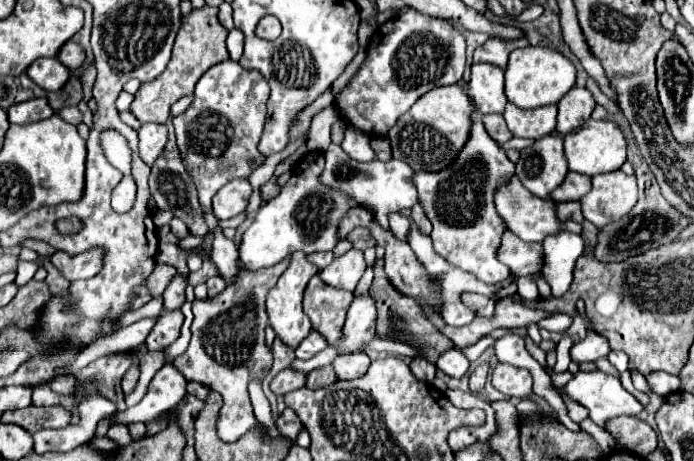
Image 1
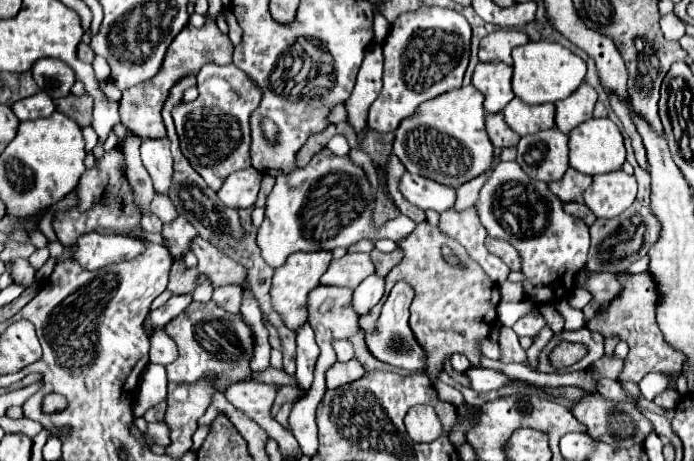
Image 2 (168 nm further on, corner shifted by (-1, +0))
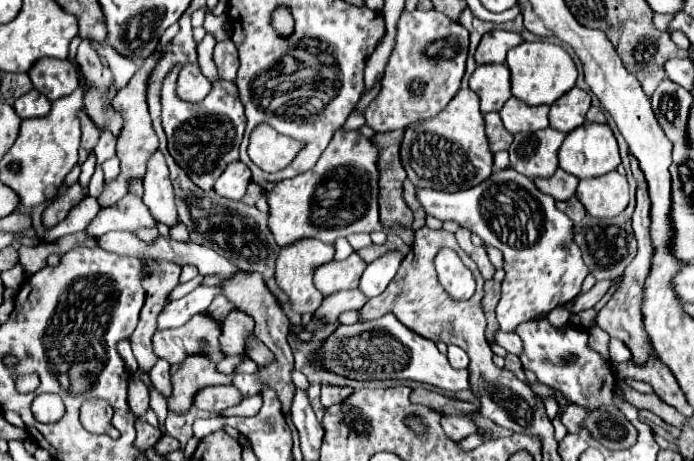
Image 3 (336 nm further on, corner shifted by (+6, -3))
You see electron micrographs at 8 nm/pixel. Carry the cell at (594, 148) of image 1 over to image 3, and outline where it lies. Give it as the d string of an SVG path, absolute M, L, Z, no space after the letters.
M584 123L570 131L560 147L558 153L560 167L566 173L572 173L578 179L590 179L590 177L600 177L620 165L620 153L618 153L618 143L608 125L602 123Z

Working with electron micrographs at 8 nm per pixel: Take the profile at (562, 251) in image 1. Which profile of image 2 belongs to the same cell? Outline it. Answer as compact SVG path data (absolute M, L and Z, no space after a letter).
M561 298L557 304L555 304L557 311L564 317L564 328L567 330L578 330L586 325L586 320L582 310L572 308L567 298Z

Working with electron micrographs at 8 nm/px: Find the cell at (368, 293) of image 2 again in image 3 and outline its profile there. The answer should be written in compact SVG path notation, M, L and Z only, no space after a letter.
M388 251L386 255L372 261L360 279L360 289L364 291L364 295L368 297L380 295L396 275L402 259L404 257L400 251Z

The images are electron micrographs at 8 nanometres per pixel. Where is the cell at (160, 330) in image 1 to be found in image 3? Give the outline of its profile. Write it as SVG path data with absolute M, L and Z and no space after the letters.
M158 359L158 363L152 367L150 375L150 383L152 387L162 393L166 399L172 395L172 383L170 383L170 363L166 363L164 359Z

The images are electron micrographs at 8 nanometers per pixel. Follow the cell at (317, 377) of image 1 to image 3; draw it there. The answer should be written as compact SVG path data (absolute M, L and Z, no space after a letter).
M190 355L172 367L172 397L168 399L168 409L174 413L184 413L192 407L194 393L206 385L218 385L218 381L232 381L234 373L222 375L214 369L214 361L206 355Z

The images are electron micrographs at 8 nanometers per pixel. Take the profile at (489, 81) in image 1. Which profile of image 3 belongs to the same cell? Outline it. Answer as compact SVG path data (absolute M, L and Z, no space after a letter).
M478 65L470 77L470 89L480 97L480 111L500 111L512 97L508 65Z

